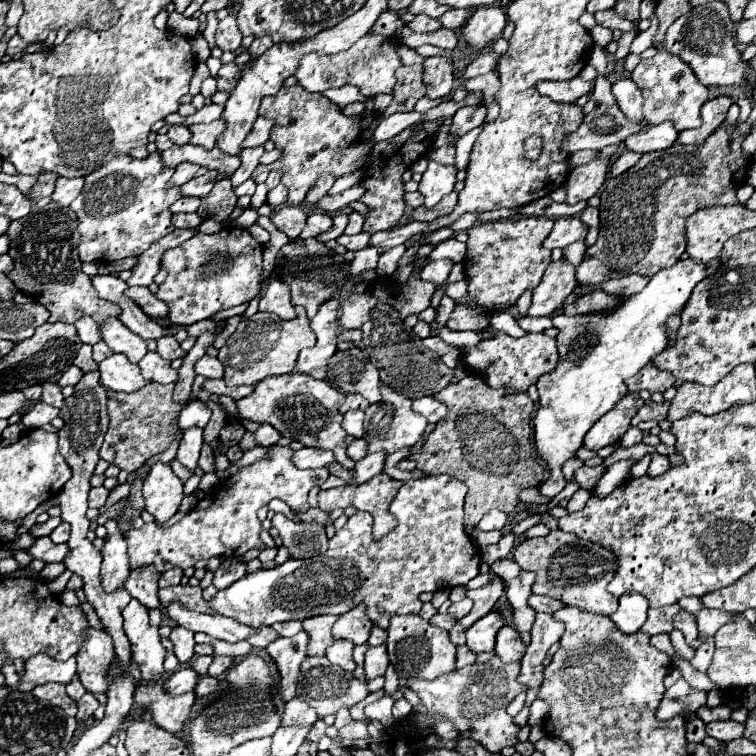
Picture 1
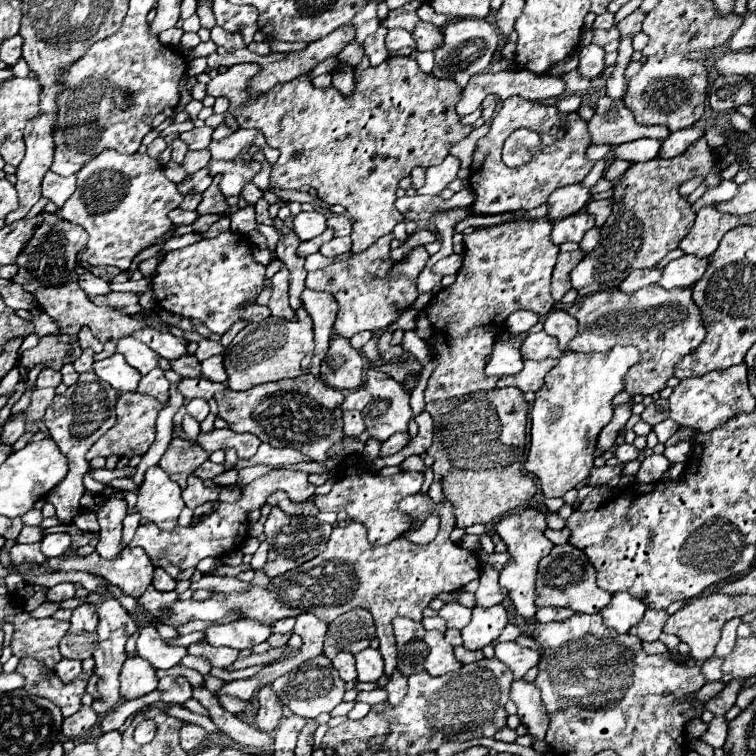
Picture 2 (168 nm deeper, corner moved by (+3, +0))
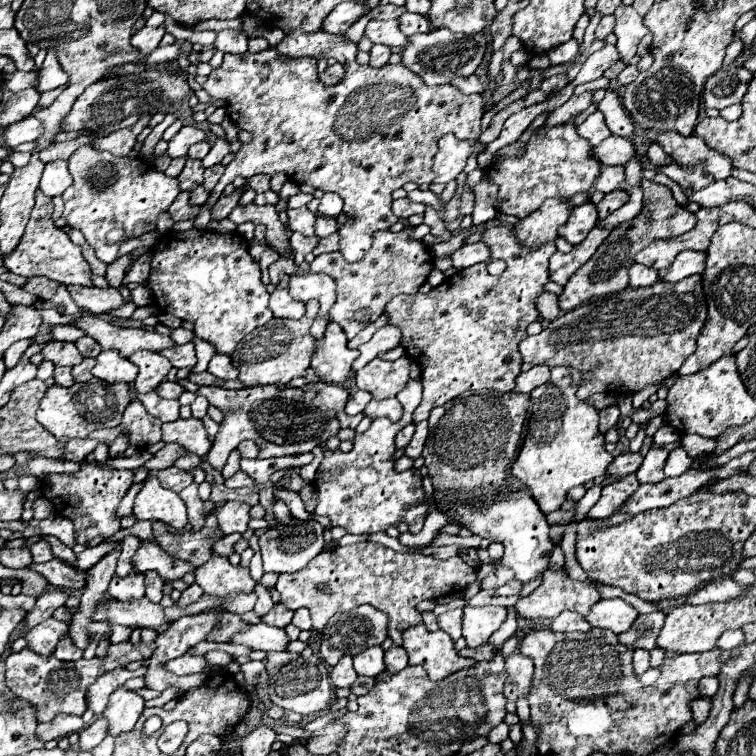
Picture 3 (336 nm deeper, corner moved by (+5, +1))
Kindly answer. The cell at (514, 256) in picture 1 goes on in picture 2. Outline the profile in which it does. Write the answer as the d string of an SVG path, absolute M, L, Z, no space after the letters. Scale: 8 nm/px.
M519 219L507 221L493 227L477 227L473 233L463 239L463 267L457 273L457 281L445 289L441 289L427 307L423 307L417 315L417 333L425 339L431 349L431 355L439 359L435 371L429 377L429 385L425 389L425 401L461 397L473 391L493 389L497 377L485 377L485 357L493 351L495 339L503 333L507 317L517 309L531 309L537 315L547 315L553 309L551 299L551 271L555 267L559 247L551 243L551 221L549 219Z

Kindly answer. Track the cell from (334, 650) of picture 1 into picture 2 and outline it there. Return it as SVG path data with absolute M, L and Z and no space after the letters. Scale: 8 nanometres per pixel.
M341 651L333 659L333 667L339 671L343 681L351 681L351 679L357 677L357 673L355 673L355 657L351 653L347 653L347 651Z

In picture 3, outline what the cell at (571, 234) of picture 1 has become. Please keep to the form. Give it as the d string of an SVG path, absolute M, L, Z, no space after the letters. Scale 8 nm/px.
M587 200L585 204L577 206L571 212L569 222L563 228L559 228L559 236L567 238L567 242L575 246L575 244L579 244L591 232L591 228L597 224L597 220L599 220L597 218L597 208L595 208L593 202Z

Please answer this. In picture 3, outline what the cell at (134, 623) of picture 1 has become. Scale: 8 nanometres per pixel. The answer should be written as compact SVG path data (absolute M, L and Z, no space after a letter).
M123 686L117 688L107 702L105 712L101 714L109 724L109 736L119 736L125 732L131 732L135 722L139 720L143 712L143 698L131 690L125 690Z

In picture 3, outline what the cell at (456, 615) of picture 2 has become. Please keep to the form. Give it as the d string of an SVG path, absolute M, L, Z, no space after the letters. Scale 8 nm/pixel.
M461 608L449 610L449 612L439 616L439 628L445 630L453 640L461 638L461 616L463 616Z

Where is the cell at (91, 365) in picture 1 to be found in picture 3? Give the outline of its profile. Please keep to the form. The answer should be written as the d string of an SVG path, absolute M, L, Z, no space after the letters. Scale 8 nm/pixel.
M85 358L79 366L73 368L73 380L75 382L89 382L93 378L93 374L91 374L93 366L95 366L95 360L93 358Z

